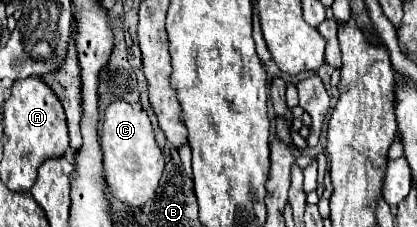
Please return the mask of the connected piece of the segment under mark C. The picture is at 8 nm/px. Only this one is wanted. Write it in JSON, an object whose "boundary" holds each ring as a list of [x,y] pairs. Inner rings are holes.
{"boundary":[[[123,100],[111,102],[103,116],[101,150],[103,150],[105,184],[113,198],[121,200],[127,206],[143,206],[147,200],[151,200],[155,196],[165,160],[155,142],[155,132],[153,132],[151,120],[143,110],[131,106]]]}

